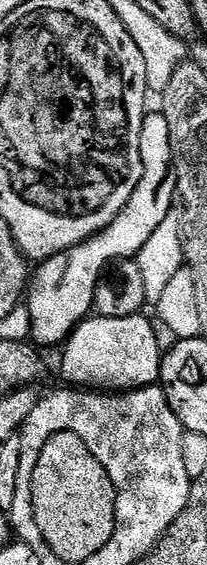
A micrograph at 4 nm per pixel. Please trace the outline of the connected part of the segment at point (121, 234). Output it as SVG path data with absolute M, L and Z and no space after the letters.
M156 112L153 118L152 115L145 117L140 137L140 151L144 169L142 180L138 188L132 190L130 200L120 210L120 215L87 242L64 250L58 256L50 256L35 267L26 291L26 305L32 321L30 338L37 347L56 346L59 342L66 341L71 336L72 329L87 314L93 313L94 292L106 267L117 260L128 260L139 255L150 236L154 236L154 232L158 232L158 228L169 221L168 213L171 210L173 213L174 210L173 199L160 198L160 189L167 182L169 185L172 169L170 124L164 119L163 113Z

